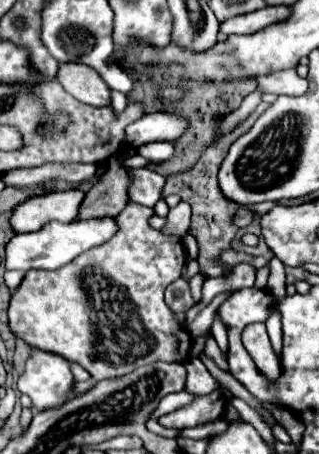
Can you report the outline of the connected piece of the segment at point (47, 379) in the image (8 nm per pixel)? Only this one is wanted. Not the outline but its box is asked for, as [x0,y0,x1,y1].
[18,351,72,411]

